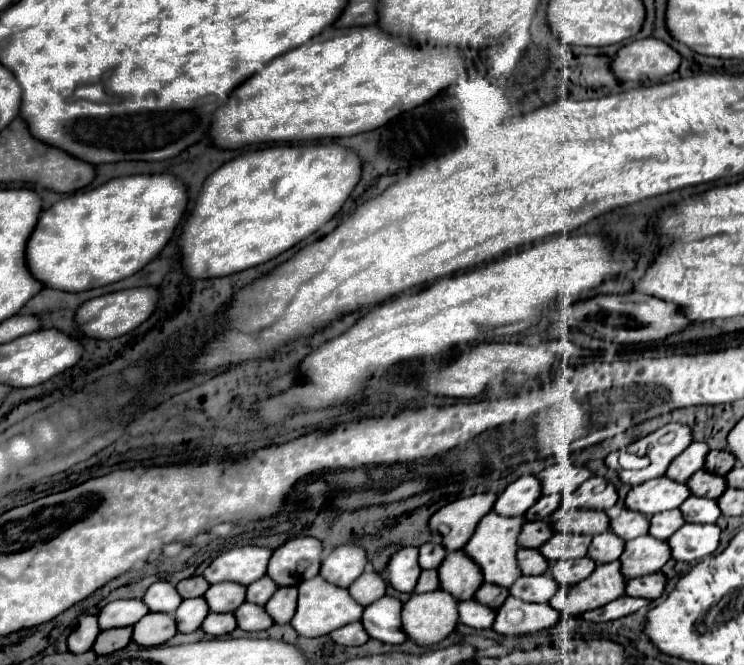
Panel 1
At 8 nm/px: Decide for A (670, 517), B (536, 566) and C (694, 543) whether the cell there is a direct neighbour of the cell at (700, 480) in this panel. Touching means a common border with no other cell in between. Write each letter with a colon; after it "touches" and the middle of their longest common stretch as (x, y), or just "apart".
A: apart
B: apart
C: apart

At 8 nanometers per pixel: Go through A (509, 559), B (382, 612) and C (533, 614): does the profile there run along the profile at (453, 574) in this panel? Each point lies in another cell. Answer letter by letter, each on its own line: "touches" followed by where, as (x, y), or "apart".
A: touches (475, 563)
B: apart
C: apart

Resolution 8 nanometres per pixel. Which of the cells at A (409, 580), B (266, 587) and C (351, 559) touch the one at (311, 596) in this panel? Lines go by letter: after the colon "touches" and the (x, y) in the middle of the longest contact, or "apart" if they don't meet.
A: apart
B: apart
C: touches (332, 582)

